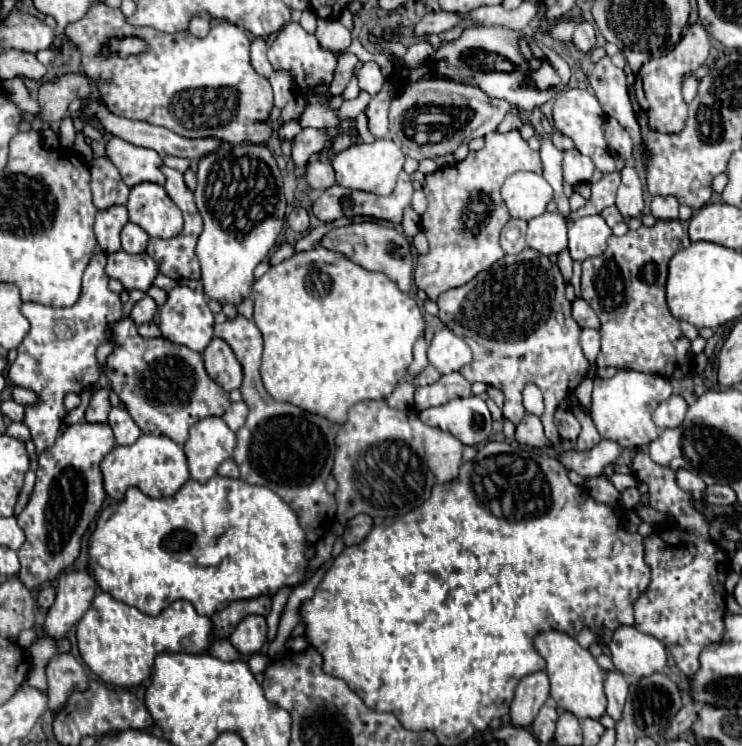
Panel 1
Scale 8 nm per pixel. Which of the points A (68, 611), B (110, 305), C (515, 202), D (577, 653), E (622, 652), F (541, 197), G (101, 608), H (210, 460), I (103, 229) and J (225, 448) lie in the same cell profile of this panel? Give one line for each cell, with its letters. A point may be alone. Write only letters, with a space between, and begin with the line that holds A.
A
B
C F
D
E
G
H J
I

